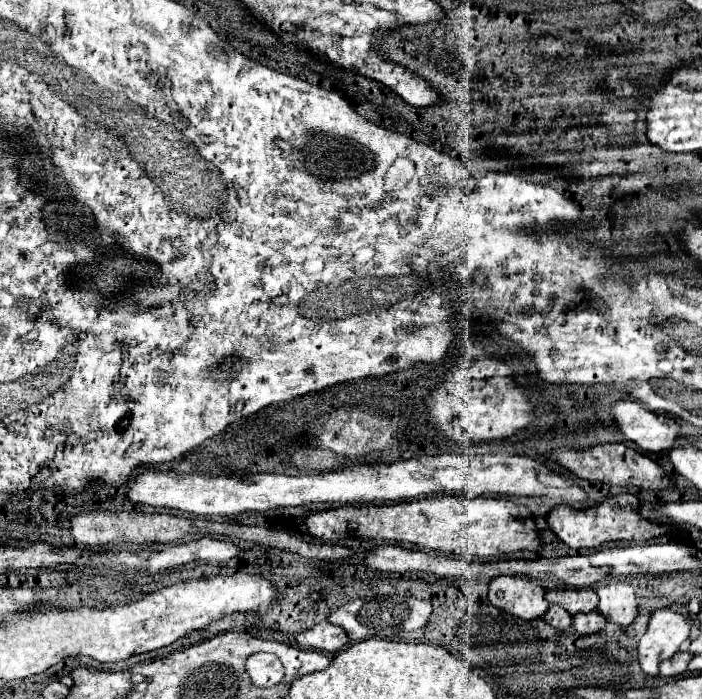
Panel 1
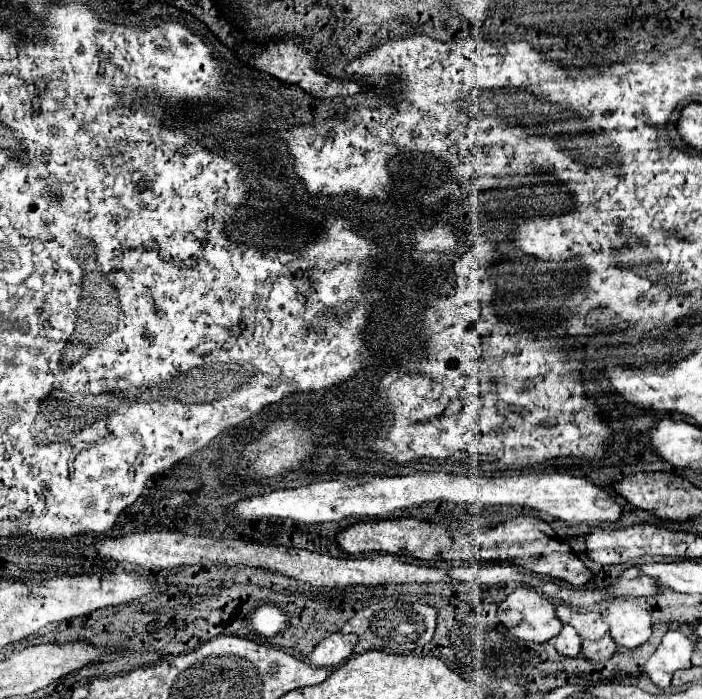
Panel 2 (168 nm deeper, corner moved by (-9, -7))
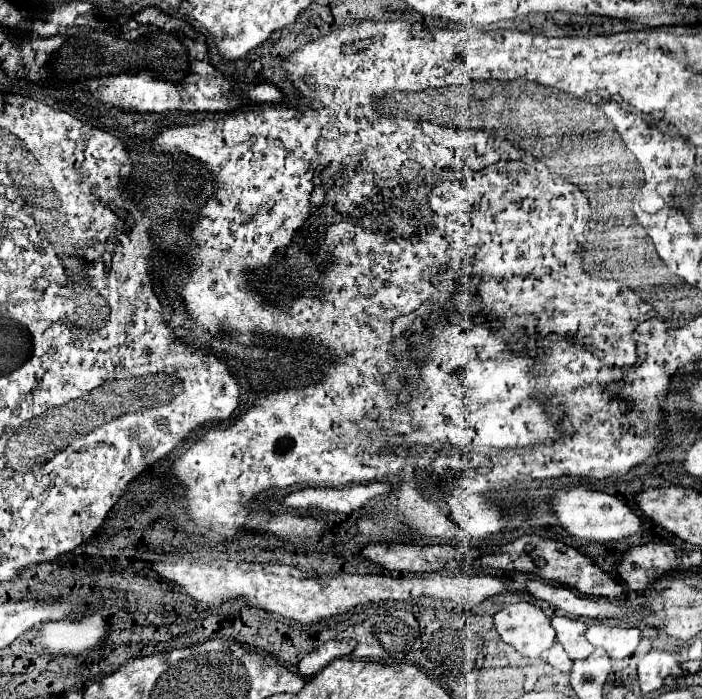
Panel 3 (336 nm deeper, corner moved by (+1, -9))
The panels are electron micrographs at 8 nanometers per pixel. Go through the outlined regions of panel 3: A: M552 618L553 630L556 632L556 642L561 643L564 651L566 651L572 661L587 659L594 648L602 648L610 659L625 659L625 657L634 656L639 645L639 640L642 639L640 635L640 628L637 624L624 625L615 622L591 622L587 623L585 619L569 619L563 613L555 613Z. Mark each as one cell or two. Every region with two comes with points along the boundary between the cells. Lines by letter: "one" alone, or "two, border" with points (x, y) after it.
A: two, border (589, 623), (585, 630), (585, 636), (594, 647)

